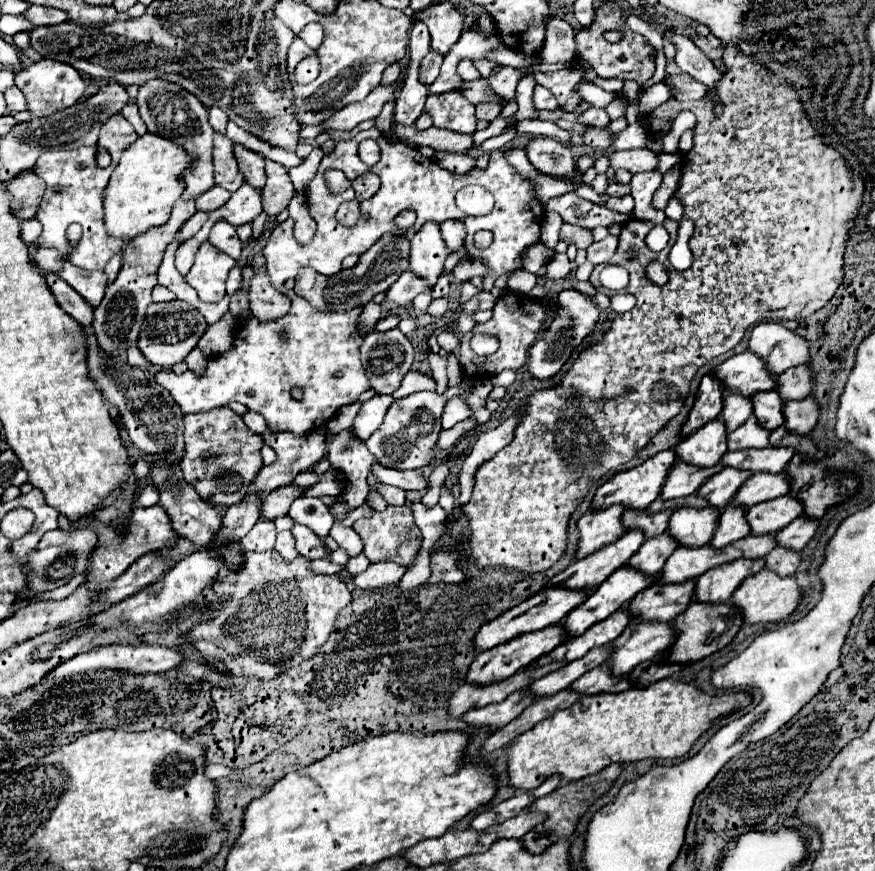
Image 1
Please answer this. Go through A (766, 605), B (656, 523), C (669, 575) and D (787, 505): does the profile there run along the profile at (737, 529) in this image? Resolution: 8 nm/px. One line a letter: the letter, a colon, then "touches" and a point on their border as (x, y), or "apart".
A: apart
B: apart
C: touches (720, 548)
D: touches (748, 521)

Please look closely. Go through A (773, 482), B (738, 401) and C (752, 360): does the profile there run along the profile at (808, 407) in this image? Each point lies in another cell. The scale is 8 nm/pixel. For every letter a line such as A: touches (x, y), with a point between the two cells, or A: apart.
A: apart
B: apart
C: apart

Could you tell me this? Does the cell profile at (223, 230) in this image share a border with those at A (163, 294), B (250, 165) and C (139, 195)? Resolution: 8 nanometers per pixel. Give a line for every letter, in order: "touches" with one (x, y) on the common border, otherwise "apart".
A: apart
B: apart
C: apart

